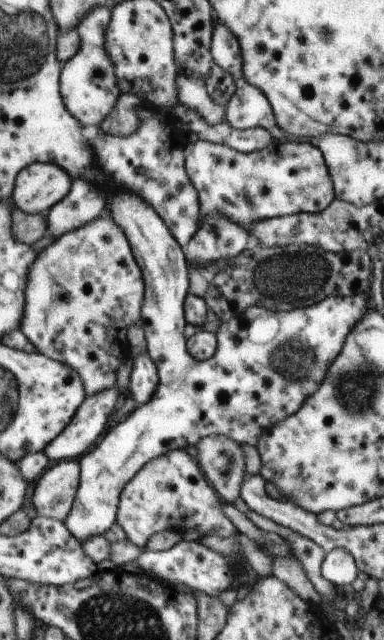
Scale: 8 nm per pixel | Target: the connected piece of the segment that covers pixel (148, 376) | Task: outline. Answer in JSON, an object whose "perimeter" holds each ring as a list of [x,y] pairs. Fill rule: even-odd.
{"perimeter":[[[147,353],[132,356],[132,362],[133,371],[131,371],[131,383],[128,390],[131,392],[135,402],[147,404],[154,396],[158,385],[158,370]]]}

